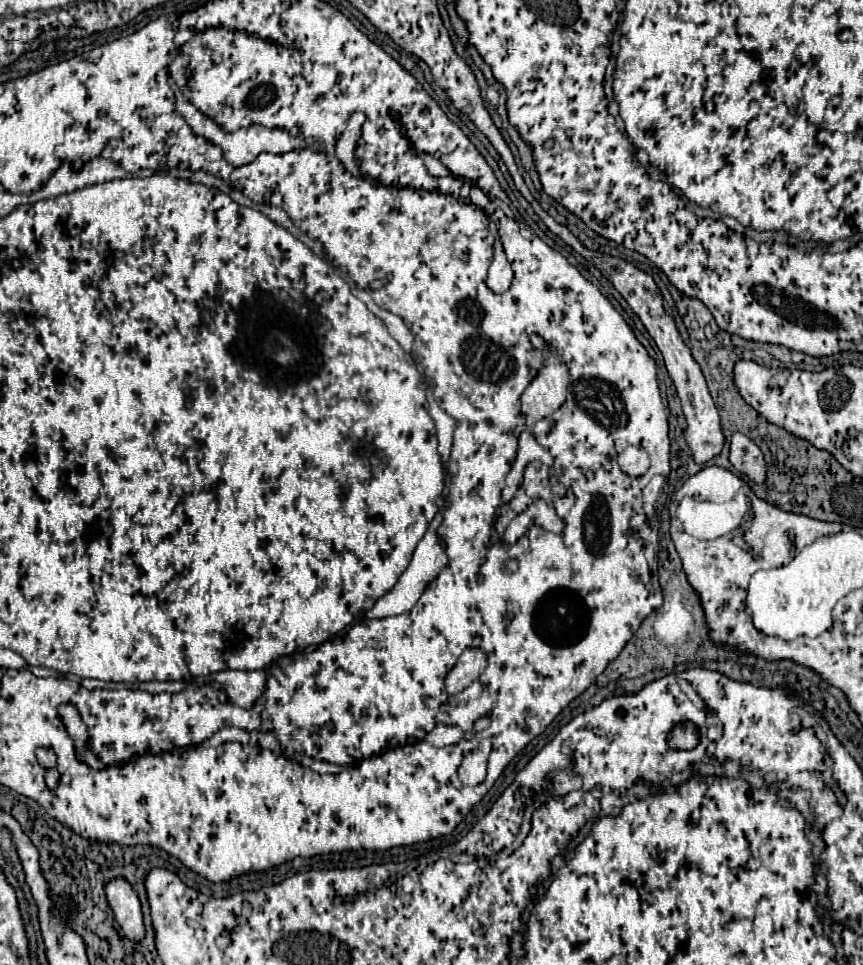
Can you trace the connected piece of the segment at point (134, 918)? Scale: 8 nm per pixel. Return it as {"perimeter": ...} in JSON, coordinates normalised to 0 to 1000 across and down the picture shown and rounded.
{"perimeter":[[[134,909],[123,915],[121,923],[144,969],[153,975],[162,975],[167,971],[167,954],[162,934],[153,917],[144,909]]]}

